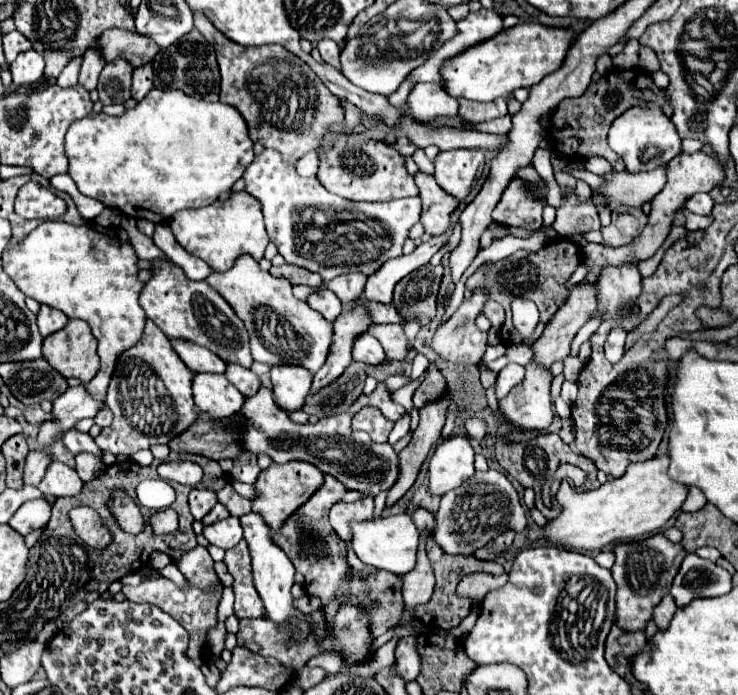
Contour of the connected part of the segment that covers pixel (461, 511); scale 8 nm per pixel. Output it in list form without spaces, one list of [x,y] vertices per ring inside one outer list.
[[[476,471],[464,485],[446,493],[440,501],[440,509],[436,515],[434,537],[436,543],[450,555],[464,553],[472,555],[474,549],[490,543],[498,533],[506,529],[522,531],[526,527],[526,515],[520,505],[520,497],[514,485],[500,471]]]

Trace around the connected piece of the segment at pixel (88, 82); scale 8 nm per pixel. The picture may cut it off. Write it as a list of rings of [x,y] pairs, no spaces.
[[[92,43],[88,47],[88,53],[84,53],[78,85],[82,85],[86,91],[92,91],[96,87],[96,81],[98,81],[102,67],[104,67],[104,63],[100,61],[100,53],[96,53],[96,43]]]

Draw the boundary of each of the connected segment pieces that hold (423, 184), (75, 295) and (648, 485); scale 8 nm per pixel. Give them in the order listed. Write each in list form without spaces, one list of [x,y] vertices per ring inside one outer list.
[[[418,171],[414,181],[420,189],[422,215],[420,223],[424,225],[426,235],[442,235],[450,227],[450,213],[458,207],[458,199],[448,195],[432,175]]]
[[[46,221],[20,245],[6,249],[2,261],[4,271],[24,295],[34,297],[38,303],[62,309],[70,319],[84,319],[90,325],[98,339],[98,355],[102,363],[96,377],[84,383],[84,387],[92,399],[104,401],[116,357],[140,339],[146,321],[146,313],[138,303],[144,283],[138,281],[138,257],[128,235],[120,227],[104,229],[100,225]]]
[[[662,455],[662,457],[654,457],[650,461],[644,461],[644,463],[632,463],[620,479],[612,479],[594,491],[574,491],[568,483],[562,483],[560,491],[558,491],[560,515],[554,519],[548,519],[548,523],[544,527],[540,527],[544,539],[558,547],[592,551],[592,549],[602,549],[610,543],[640,541],[650,533],[659,531],[660,527],[676,511],[680,511],[680,505],[684,503],[686,493],[688,493],[688,489],[684,485],[672,481],[666,475],[666,469],[668,469],[668,455]]]

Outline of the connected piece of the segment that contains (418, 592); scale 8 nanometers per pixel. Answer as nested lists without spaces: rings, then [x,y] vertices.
[[[424,541],[420,543],[418,549],[418,563],[414,571],[406,573],[404,585],[402,585],[402,595],[404,595],[404,615],[396,627],[404,627],[414,619],[414,609],[418,605],[424,605],[434,591],[434,573],[430,567],[430,561],[424,551]]]

